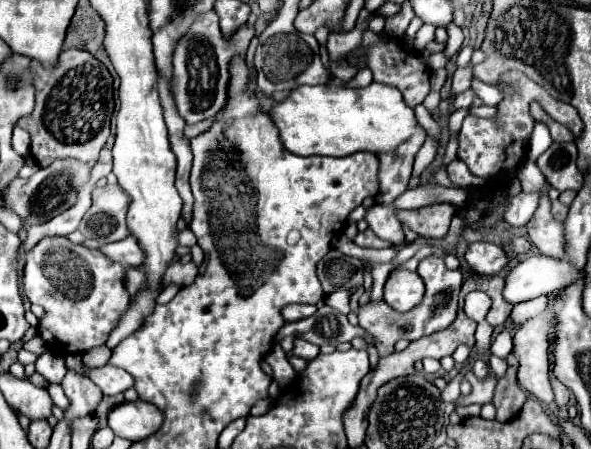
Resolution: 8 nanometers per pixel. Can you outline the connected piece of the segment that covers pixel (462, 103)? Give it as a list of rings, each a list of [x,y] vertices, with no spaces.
[[[467,89],[467,91],[463,91],[463,93],[459,93],[459,95],[455,97],[453,107],[455,107],[455,109],[457,109],[457,107],[471,107],[471,103],[473,103],[475,97],[477,97],[475,91],[473,91],[473,89]]]

